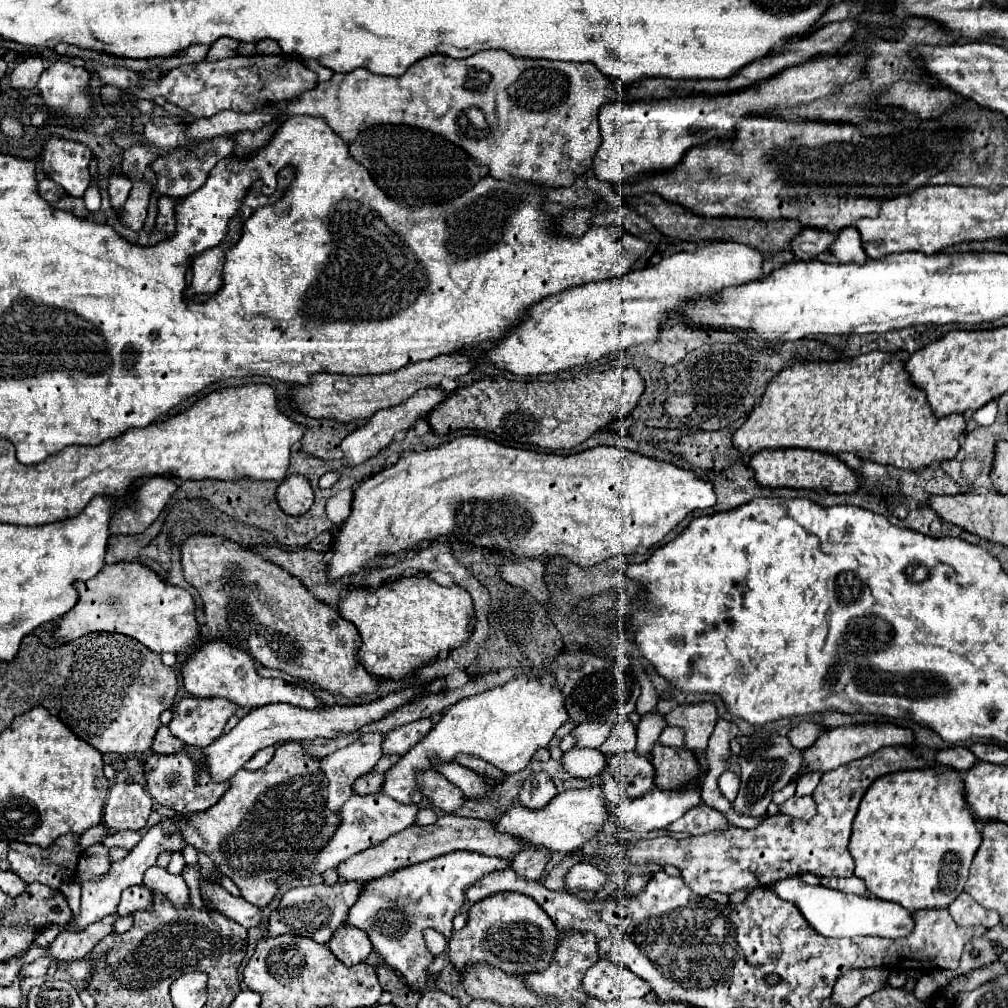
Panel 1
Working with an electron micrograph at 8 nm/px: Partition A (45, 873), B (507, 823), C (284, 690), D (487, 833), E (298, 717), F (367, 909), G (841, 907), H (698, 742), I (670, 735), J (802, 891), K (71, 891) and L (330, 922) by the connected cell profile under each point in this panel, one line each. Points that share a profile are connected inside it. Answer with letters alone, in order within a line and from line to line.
A
B
C
D
E
F
G J
H
I
K
L

